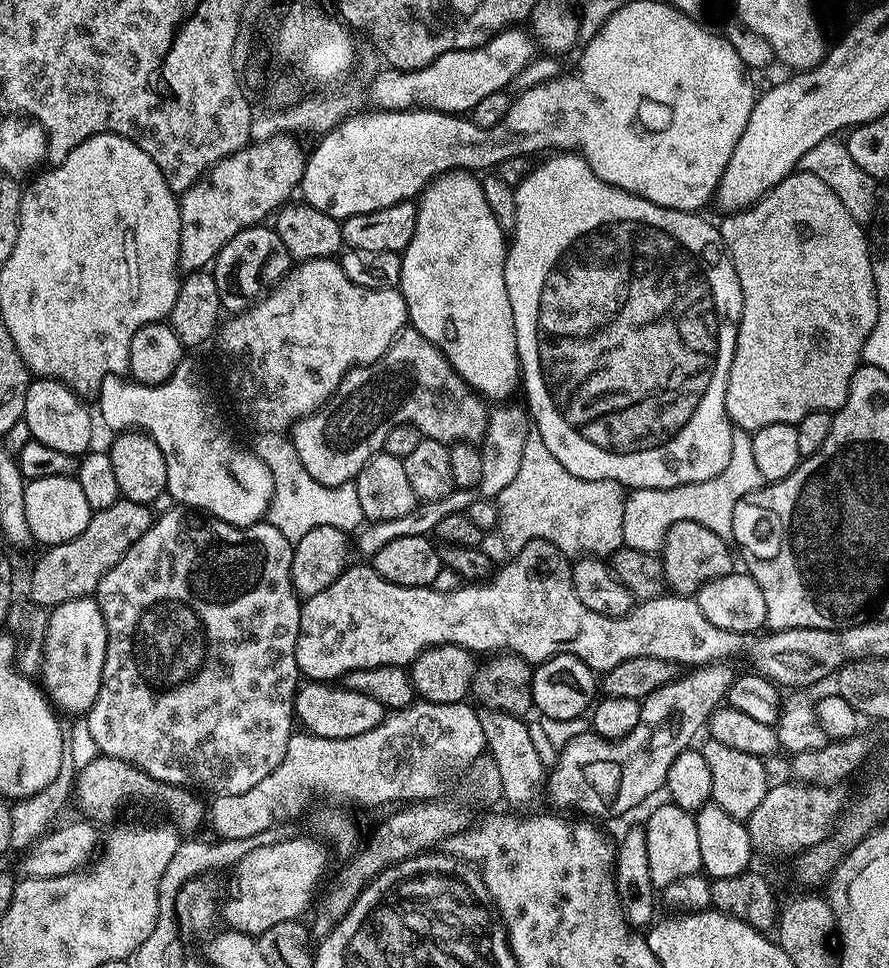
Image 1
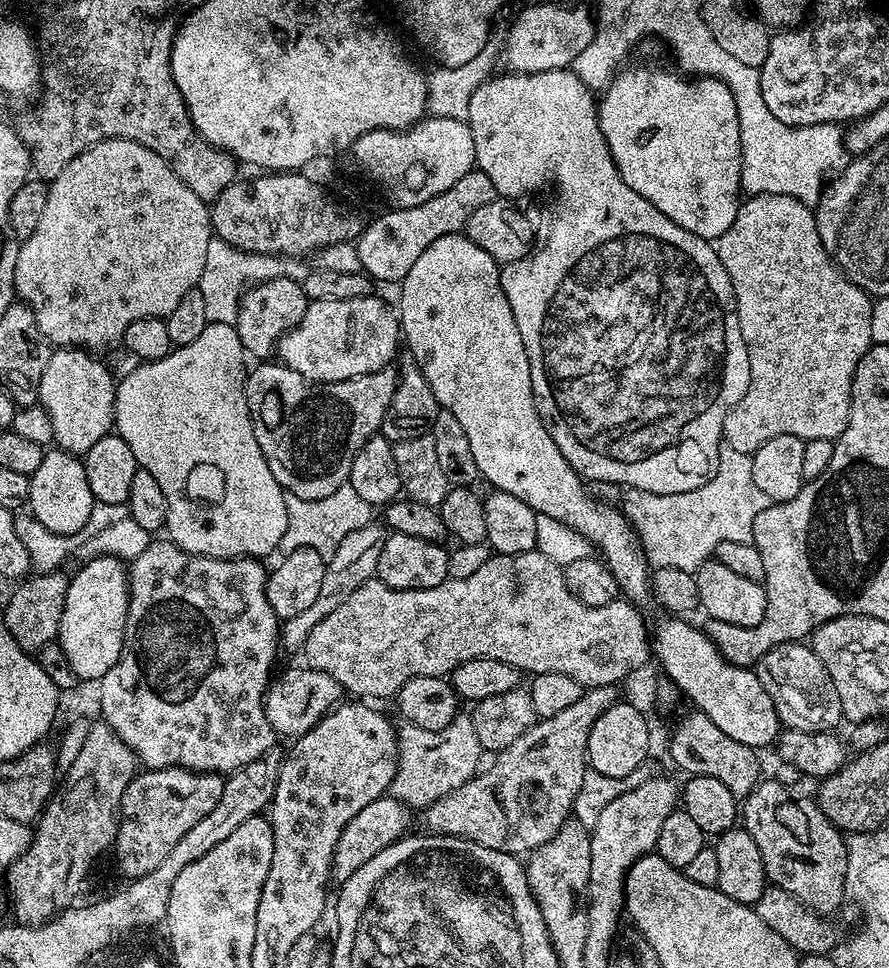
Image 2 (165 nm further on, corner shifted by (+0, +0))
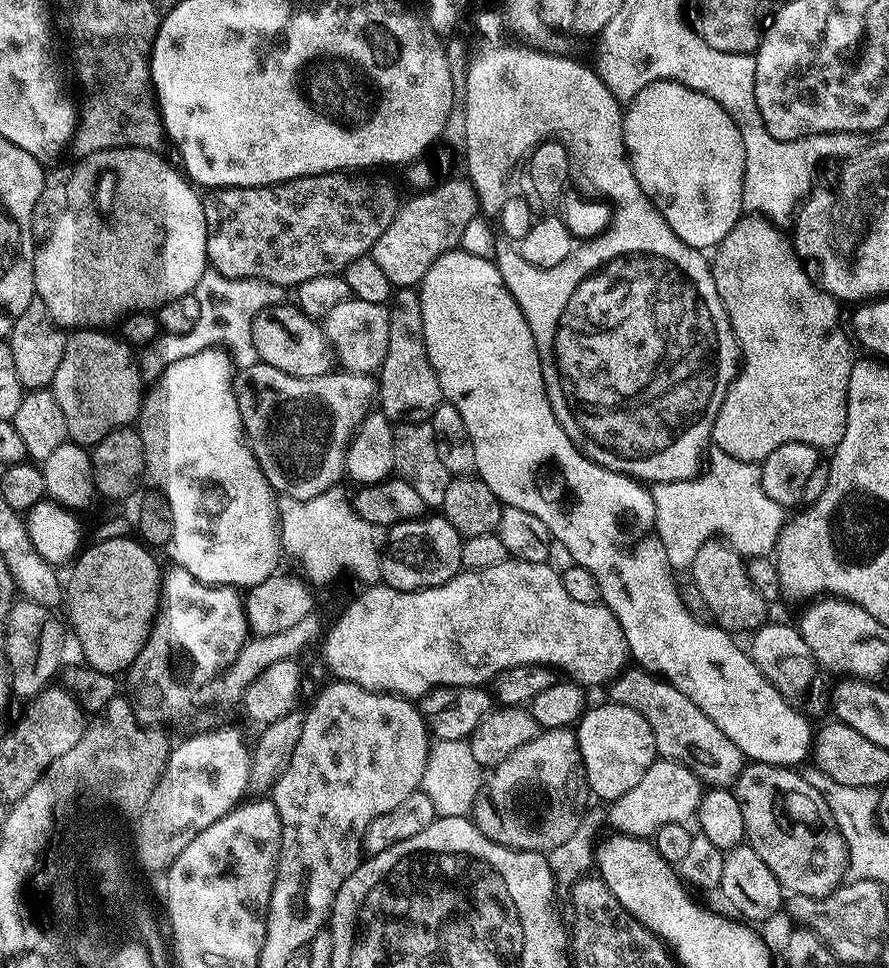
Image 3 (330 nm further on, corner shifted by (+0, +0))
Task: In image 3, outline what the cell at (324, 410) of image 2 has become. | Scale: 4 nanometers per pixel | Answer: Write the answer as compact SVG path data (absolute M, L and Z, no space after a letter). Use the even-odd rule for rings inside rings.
M256 363L239 369L234 380L242 428L254 458L273 493L305 500L337 487L345 475L344 459L356 428L373 411L378 400L378 384L371 375L333 370L318 378L294 378L269 364Z

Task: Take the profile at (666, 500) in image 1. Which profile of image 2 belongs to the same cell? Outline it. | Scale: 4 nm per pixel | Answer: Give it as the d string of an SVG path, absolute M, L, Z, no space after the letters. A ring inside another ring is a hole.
M727 446L720 449L720 465L706 486L682 494L654 494L637 488L623 493L622 511L644 550L644 558L653 569L677 568L695 573L715 553L722 542L749 542L752 523L770 501L754 484L752 458Z

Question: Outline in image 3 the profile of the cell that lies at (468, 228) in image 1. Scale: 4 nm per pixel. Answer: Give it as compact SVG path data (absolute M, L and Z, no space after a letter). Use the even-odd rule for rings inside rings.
M463 250L447 252L442 254L442 258L438 258L438 262L434 262L434 266L430 266L430 270L426 270L423 280L418 285L418 291L422 302L426 354L430 358L430 366L434 366L434 370L438 374L441 397L447 403L452 404L454 410L458 410L458 414L462 414L462 422L466 422L466 430L470 430L470 442L474 442L474 458L476 459L475 475L478 479L486 482L486 486L490 486L490 490L494 490L494 494L500 499L501 504L518 510L526 510L526 514L534 514L534 518L546 522L553 541L566 546L573 564L590 570L590 574L594 576L594 582L598 582L600 587L601 601L611 610L614 618L618 618L628 643L631 659L638 662L639 667L643 668L645 672L653 673L667 680L678 690L682 690L682 694L686 694L686 698L690 698L690 702L694 702L694 706L698 706L702 710L702 714L706 714L706 718L710 718L710 722L714 722L714 726L718 726L718 730L722 730L722 734L726 734L726 738L730 738L730 742L734 742L734 746L738 746L738 750L742 750L742 754L749 761L758 764L803 765L809 759L814 748L814 728L812 730L811 726L808 725L808 720L804 717L807 715L789 704L786 698L782 698L782 694L778 694L778 690L774 690L774 686L770 686L770 682L761 674L758 666L754 666L751 655L745 649L743 652L732 641L735 640L733 633L724 631L715 623L703 624L698 622L694 618L694 614L690 614L690 610L686 610L686 606L680 597L681 585L679 583L676 585L676 580L672 577L675 576L674 570L666 558L666 546L662 546L662 538L658 538L656 511L654 510L654 498L651 491L635 476L627 476L625 472L615 472L598 462L594 462L576 447L576 443L566 434L566 430L562 430L562 426L548 401L534 334L530 330L518 302L514 302L510 290L506 290L506 286L502 282L502 274L497 270L495 263L486 258L474 258L474 254L466 254Z

